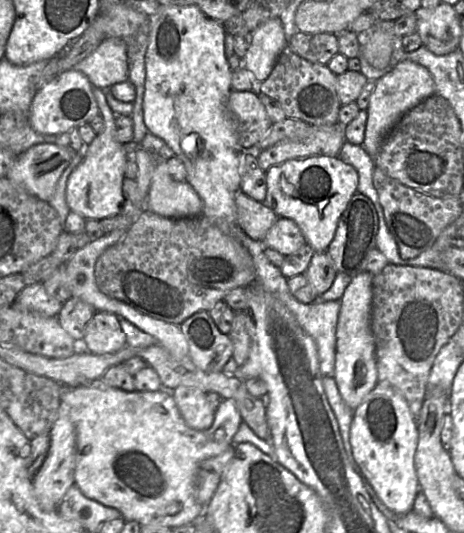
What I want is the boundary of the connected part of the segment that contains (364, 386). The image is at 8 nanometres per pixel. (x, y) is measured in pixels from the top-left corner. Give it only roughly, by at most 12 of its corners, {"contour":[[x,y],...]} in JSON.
{"contour":[[372,281],[340,300],[333,378],[354,411],[378,380]]}

